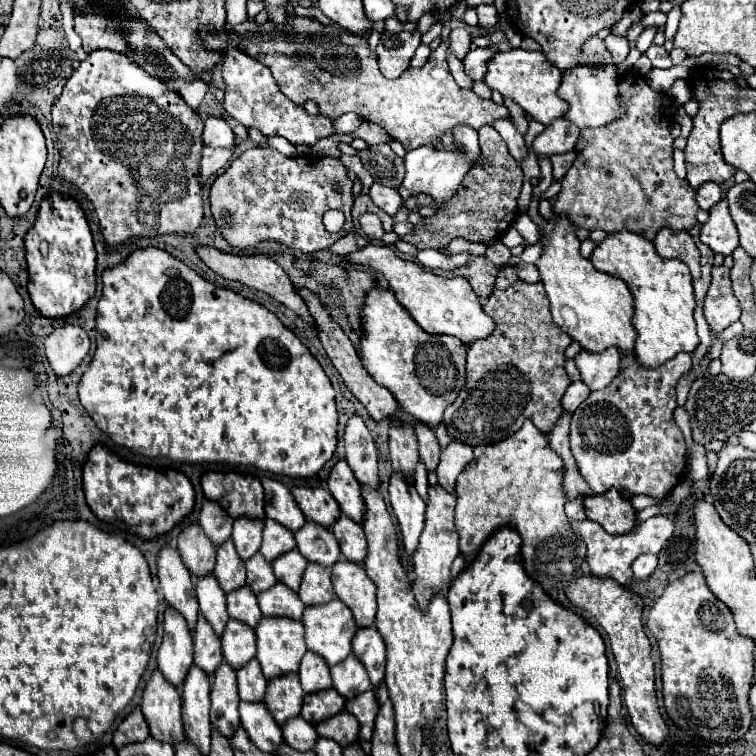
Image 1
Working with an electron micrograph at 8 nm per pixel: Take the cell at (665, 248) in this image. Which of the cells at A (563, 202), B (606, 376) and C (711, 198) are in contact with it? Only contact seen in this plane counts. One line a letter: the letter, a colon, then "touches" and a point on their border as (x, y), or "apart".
A: touches (671, 228)
B: apart
C: apart

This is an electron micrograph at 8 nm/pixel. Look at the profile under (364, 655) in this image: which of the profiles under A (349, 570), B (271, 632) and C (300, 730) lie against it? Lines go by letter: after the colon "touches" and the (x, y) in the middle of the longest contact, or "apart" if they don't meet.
A: touches (365, 627)
B: apart
C: apart

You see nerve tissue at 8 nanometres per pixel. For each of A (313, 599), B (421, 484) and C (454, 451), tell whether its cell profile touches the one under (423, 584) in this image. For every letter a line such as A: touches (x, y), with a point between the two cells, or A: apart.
A: apart
B: touches (428, 494)
C: touches (445, 489)

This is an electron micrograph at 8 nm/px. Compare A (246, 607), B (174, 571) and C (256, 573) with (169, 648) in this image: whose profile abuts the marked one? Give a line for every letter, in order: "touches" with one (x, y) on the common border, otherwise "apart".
A: apart
B: touches (182, 617)
C: apart

